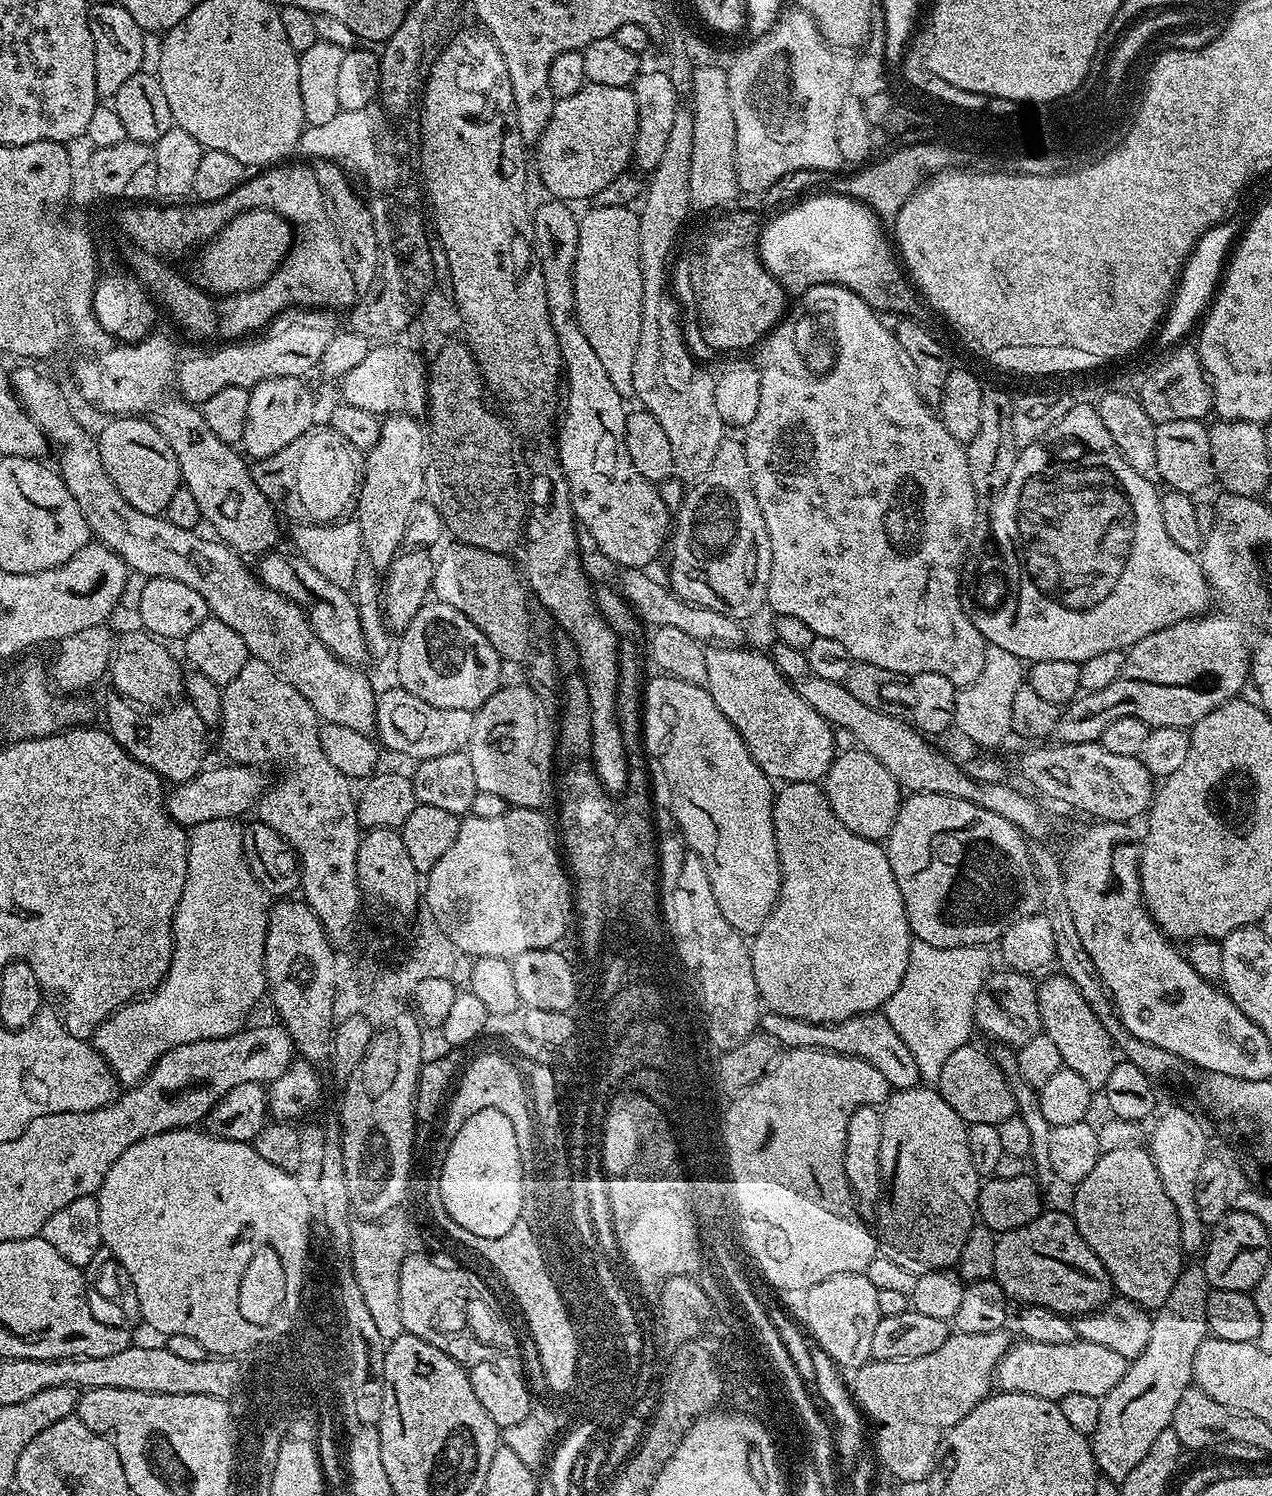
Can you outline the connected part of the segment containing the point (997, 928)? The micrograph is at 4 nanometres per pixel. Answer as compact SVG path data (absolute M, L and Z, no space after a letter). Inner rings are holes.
M914 792L900 802L894 826L886 837L886 851L894 882L902 894L908 925L915 939L943 948L975 948L999 941L1014 922L1041 911L1040 884L1032 865L1029 841L1006 818L946 794Z

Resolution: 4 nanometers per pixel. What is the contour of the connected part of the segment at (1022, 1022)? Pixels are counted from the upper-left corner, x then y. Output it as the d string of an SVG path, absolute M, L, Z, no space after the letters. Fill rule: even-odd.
M1003 970L1004 972L993 971L984 979L984 985L978 990L976 1001L972 1007L972 1019L975 1027L980 1028L995 1043L1000 1046L1007 1046L1013 1050L1020 1049L1022 1045L1030 1041L1042 1032L1040 1026L1040 1011L1038 1010L1038 987L1037 981L1031 975L1015 970Z

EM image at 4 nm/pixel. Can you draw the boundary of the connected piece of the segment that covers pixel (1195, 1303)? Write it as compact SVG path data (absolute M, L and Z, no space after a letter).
M1196 1262L1181 1270L1174 1282L1174 1290L1170 1290L1166 1302L1155 1309L1146 1350L1129 1363L1126 1374L1122 1374L1122 1382L1118 1382L1110 1394L1100 1397L1098 1430L1094 1430L1090 1443L1092 1456L1103 1479L1124 1480L1126 1474L1142 1462L1158 1434L1172 1427L1178 1401L1193 1383L1194 1354L1209 1335L1206 1322L1209 1291L1203 1263Z

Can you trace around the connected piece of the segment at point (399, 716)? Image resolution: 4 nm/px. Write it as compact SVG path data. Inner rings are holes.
M399 686L381 691L376 697L374 732L379 743L385 749L388 747L392 752L409 756L412 762L438 758L438 754L454 754L467 749L475 721L475 715L470 710L442 710L438 706L430 706L430 702L414 698L414 694Z

